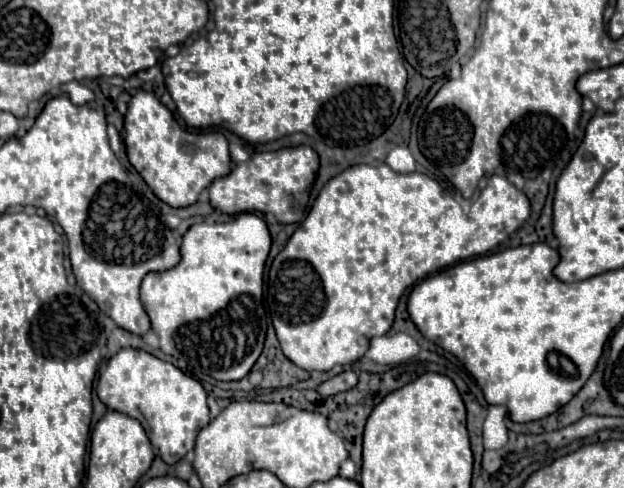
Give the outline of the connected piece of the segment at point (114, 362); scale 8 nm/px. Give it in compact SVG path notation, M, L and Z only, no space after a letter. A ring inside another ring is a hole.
M122 348L108 360L108 366L98 376L98 398L110 408L136 418L164 462L176 464L196 442L198 432L210 422L206 390L202 384L186 376L180 368L164 362L146 350Z

